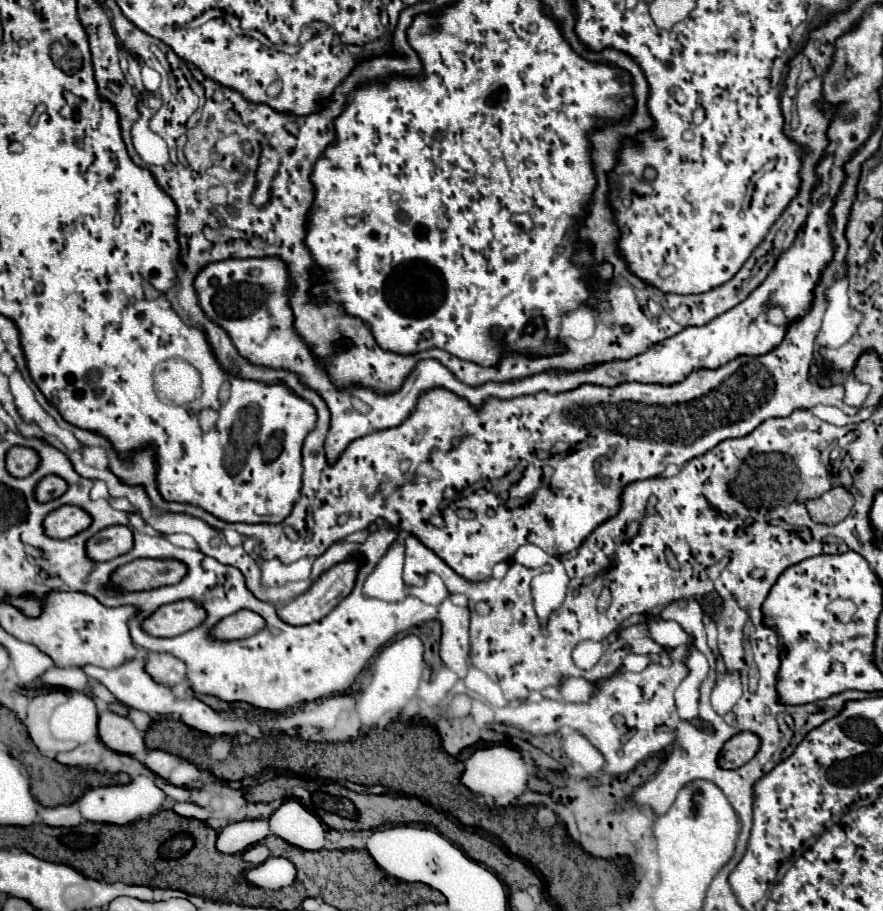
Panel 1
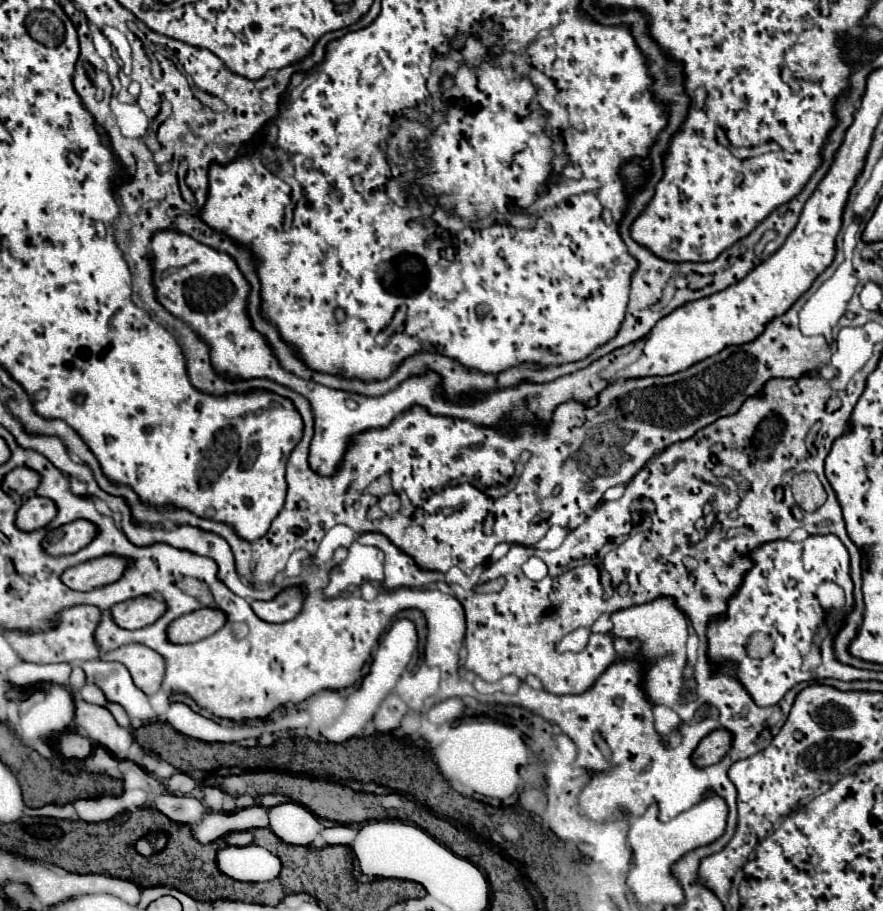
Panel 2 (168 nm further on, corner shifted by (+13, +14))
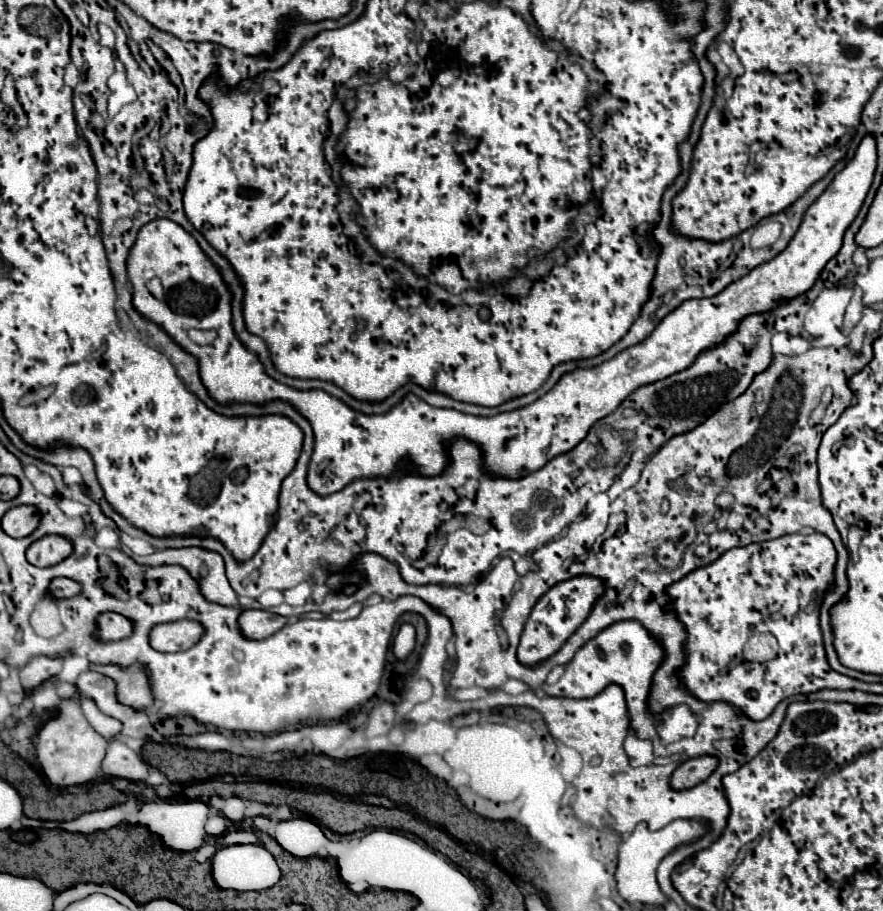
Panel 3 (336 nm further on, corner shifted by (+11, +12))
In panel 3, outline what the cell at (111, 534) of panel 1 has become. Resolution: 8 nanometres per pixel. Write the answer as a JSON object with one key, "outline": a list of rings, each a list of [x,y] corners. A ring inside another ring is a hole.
{"outline":[[[45,535],[27,549],[27,561],[35,567],[51,567],[73,553],[73,543],[61,535]]]}

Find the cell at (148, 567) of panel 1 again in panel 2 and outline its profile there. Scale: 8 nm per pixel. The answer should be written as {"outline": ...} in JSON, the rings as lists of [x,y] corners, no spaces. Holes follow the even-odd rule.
{"outline":[[[99,557],[95,561],[85,561],[81,565],[69,567],[61,575],[61,581],[73,591],[91,591],[99,585],[117,581],[125,567],[127,561],[123,561],[123,557]]]}

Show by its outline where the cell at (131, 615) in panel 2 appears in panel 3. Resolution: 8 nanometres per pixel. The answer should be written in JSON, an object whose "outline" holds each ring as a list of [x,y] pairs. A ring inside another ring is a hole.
{"outline":[[[111,611],[101,613],[97,617],[97,623],[99,623],[99,637],[103,641],[119,641],[133,633],[133,621]]]}

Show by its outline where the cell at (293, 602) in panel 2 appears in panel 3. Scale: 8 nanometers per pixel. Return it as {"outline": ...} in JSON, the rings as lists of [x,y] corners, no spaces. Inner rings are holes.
{"outline":[[[245,609],[239,617],[239,627],[245,637],[249,639],[265,639],[285,627],[287,617],[271,615],[265,609]]]}

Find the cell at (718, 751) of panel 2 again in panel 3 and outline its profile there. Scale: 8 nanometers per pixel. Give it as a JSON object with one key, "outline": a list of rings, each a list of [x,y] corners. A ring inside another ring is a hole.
{"outline":[[[701,755],[701,757],[691,757],[683,761],[673,777],[671,777],[671,787],[673,789],[689,789],[705,781],[719,765],[719,759],[713,755]]]}

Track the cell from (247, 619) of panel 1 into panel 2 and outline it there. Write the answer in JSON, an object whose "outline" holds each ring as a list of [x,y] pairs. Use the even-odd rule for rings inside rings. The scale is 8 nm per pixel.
{"outline":[[[197,609],[193,613],[177,617],[169,627],[167,627],[167,639],[169,643],[175,645],[185,645],[185,643],[195,643],[211,633],[219,631],[225,625],[223,613],[215,609]]]}

